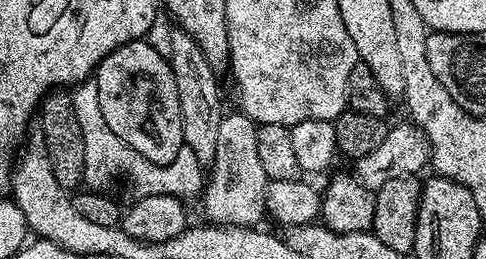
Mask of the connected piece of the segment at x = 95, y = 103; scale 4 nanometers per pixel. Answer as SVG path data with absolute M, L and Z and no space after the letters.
M93 79L79 82L70 94L73 109L77 113L78 126L81 127L85 141L85 169L83 180L92 190L99 191L110 183L114 177L123 176L135 188L136 198L149 195L173 195L180 199L188 199L205 185L205 166L197 159L197 155L185 144L172 165L153 165L133 147L129 147L105 123L105 115L101 111L101 99L97 95L97 83Z

